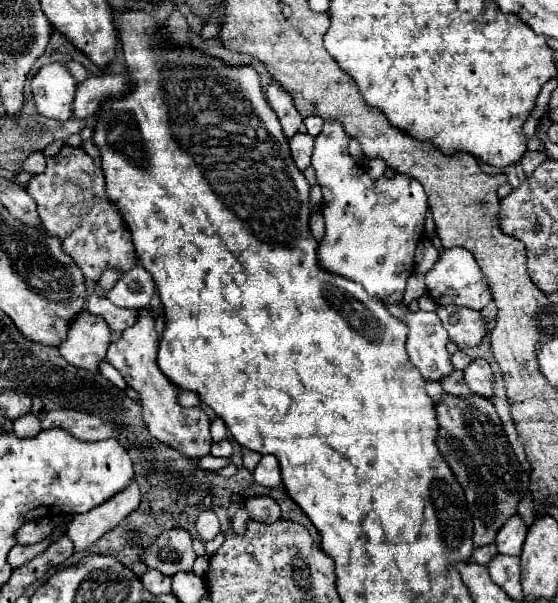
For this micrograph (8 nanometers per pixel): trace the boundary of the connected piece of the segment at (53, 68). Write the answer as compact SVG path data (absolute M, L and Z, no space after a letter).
M46 64L32 78L32 98L36 110L54 120L68 120L72 116L72 102L76 80L64 64Z

